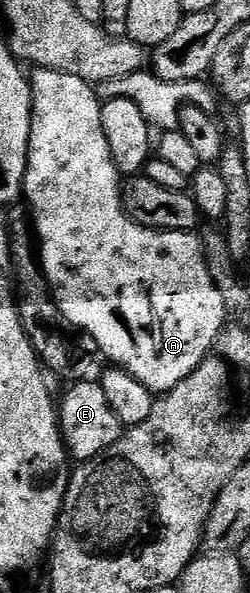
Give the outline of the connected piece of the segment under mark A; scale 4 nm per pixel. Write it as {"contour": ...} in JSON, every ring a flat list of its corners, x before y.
{"contour":[[37,68,34,73,33,121,23,196,33,217,49,289,63,318,91,334,110,365,122,368,149,392,170,392,205,361,227,324,222,295,208,272,202,241,193,232,167,232,132,220,121,201,123,176,111,158,107,134,103,134,102,101,97,99,94,85,50,68]]}

